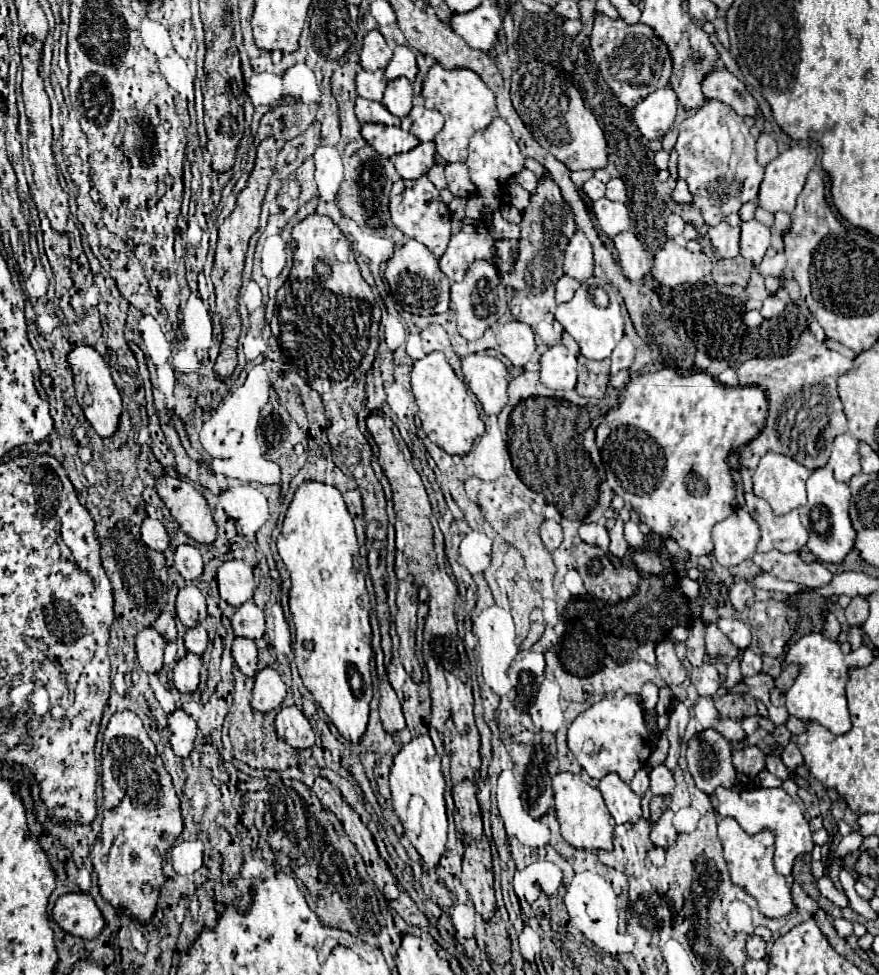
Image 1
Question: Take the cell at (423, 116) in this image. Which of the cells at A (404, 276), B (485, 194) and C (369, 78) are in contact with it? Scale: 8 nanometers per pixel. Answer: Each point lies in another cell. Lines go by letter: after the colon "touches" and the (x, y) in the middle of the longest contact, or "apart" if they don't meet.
A: apart
B: apart
C: apart

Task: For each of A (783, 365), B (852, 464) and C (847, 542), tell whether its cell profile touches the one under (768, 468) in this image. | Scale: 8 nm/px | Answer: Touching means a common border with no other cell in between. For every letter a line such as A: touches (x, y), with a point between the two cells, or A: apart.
A: touches (786, 455)
B: apart
C: touches (805, 491)

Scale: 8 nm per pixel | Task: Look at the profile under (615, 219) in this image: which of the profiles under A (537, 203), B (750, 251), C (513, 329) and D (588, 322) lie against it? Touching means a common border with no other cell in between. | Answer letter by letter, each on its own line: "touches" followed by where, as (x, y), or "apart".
A: apart
B: apart
C: apart
D: apart

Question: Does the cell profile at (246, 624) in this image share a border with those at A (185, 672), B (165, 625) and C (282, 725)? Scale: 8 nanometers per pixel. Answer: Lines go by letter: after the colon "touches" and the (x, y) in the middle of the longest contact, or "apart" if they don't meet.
A: apart
B: apart
C: apart

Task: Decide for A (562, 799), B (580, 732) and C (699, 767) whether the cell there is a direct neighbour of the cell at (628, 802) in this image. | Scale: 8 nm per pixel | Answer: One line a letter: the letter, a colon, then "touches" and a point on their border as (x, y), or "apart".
A: touches (605, 803)
B: touches (618, 775)
C: apart

